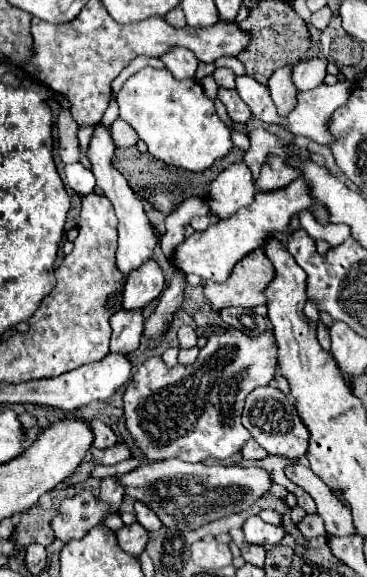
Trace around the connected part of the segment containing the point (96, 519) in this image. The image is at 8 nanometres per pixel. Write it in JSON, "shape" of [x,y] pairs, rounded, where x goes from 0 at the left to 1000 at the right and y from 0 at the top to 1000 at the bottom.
{"shape":[[[232,847],[166,868],[161,889],[139,899],[139,913],[150,920],[150,931],[183,941],[193,934],[221,934],[237,927],[292,896],[292,886],[297,875],[281,872],[248,847]]]}

